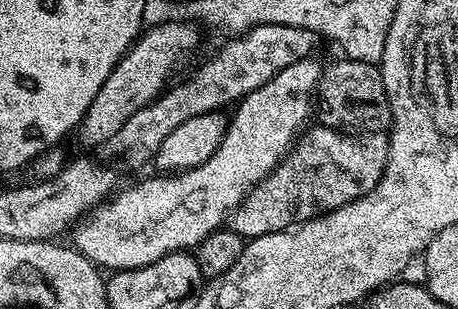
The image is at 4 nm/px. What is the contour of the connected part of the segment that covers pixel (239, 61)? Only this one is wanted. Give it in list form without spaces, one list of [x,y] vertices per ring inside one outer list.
[[[274,23],[273,25],[257,25],[253,29],[244,31],[241,35],[228,38],[226,42],[227,44],[212,59],[205,60],[184,83],[179,83],[176,87],[168,86],[159,98],[153,100],[149,105],[137,109],[137,113],[133,113],[133,117],[129,117],[129,121],[125,121],[125,125],[121,125],[117,134],[112,136],[109,146],[117,154],[123,155],[124,161],[129,166],[143,167],[146,163],[150,164],[155,158],[157,149],[161,149],[161,141],[165,141],[165,137],[169,137],[169,133],[173,133],[173,129],[177,129],[177,125],[181,125],[184,121],[189,121],[201,113],[226,108],[226,103],[238,104],[239,100],[244,99],[249,93],[253,93],[253,89],[261,89],[261,85],[268,83],[273,77],[277,77],[277,73],[281,73],[281,69],[302,59],[312,58],[316,54],[314,51],[317,37],[304,27]]]

